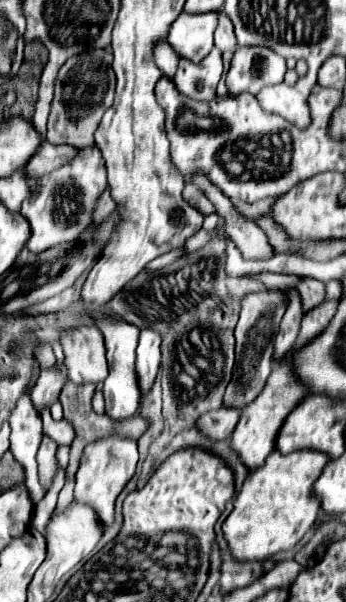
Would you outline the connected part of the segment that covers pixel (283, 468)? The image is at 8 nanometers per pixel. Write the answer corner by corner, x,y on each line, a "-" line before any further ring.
300,450
288,456
272,452
262,468
248,474
234,500
234,510
222,526
236,562
264,562
278,552
292,550
302,540
320,510
318,500
312,498
312,484
326,462
328,456
314,450

